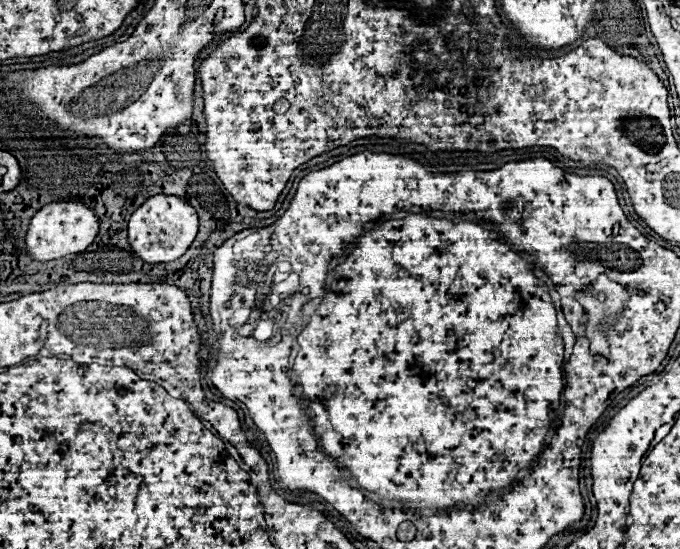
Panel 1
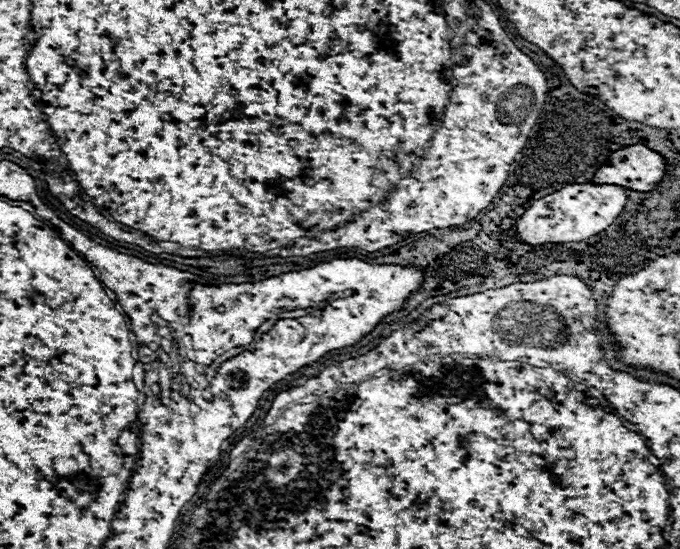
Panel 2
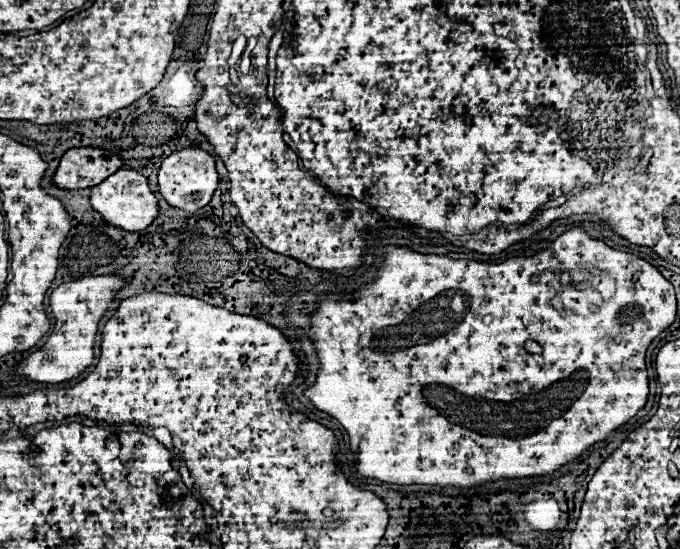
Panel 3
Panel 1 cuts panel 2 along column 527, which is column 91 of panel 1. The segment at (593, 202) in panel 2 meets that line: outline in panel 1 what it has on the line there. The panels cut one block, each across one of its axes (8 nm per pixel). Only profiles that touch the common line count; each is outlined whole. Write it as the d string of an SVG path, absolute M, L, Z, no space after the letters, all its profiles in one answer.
M50 202L32 216L24 242L26 252L36 262L48 262L64 258L68 254L84 252L94 242L96 234L98 234L98 218L92 208L80 202Z

